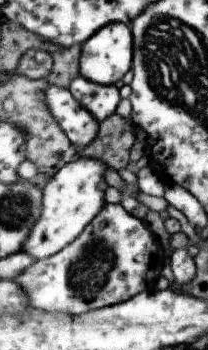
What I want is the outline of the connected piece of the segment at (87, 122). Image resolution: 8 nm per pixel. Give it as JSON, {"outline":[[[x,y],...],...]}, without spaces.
{"outline":[[[50,85],[45,90],[45,103],[53,119],[79,151],[97,137],[100,122],[76,101],[68,89]]]}

